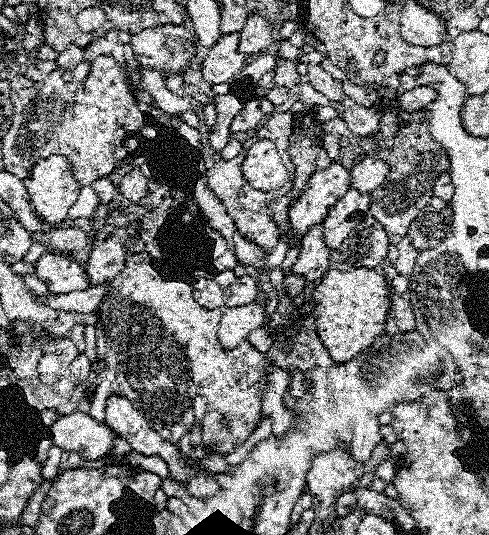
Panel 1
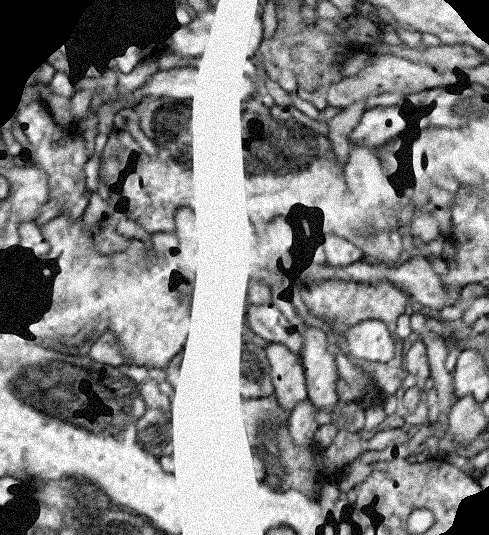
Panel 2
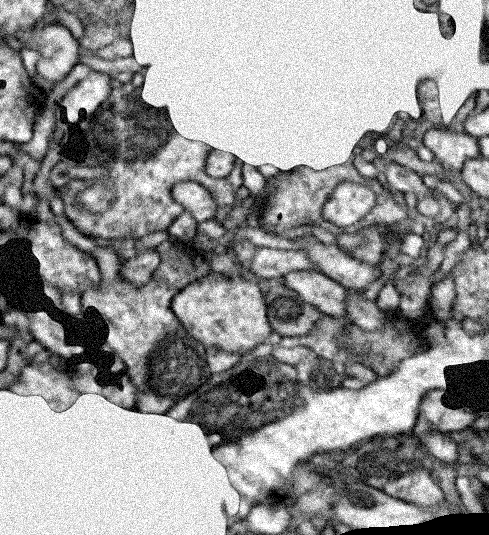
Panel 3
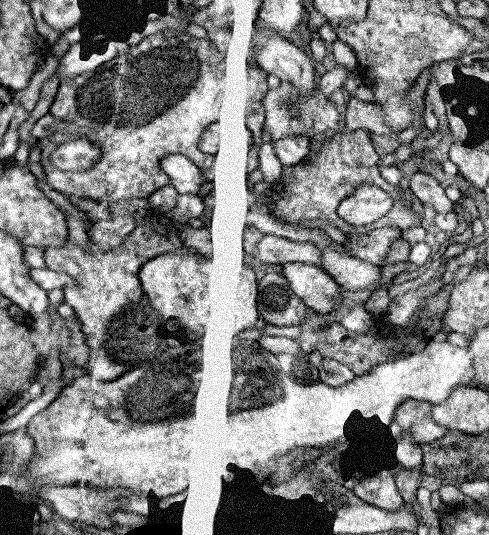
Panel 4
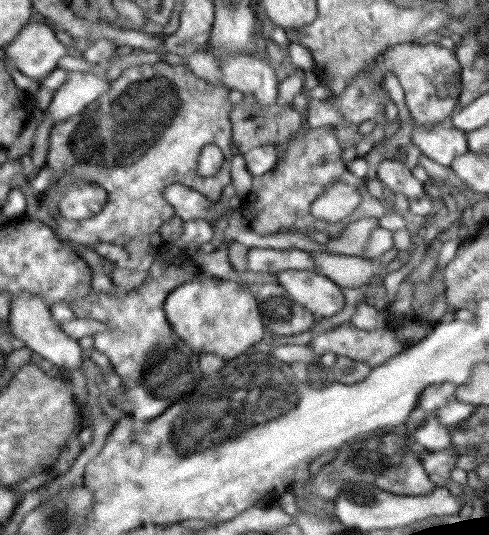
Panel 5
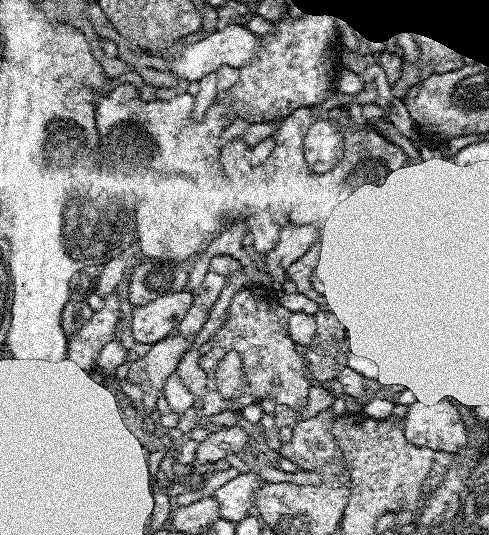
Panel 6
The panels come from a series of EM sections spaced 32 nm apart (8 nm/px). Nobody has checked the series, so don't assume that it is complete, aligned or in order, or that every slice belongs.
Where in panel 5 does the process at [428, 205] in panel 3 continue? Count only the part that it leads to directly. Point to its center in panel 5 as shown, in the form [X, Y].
[421, 207]

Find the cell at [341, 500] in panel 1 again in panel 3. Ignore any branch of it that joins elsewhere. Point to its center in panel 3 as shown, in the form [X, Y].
[19, 325]

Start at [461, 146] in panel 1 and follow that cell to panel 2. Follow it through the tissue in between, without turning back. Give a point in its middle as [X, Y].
[19, 411]

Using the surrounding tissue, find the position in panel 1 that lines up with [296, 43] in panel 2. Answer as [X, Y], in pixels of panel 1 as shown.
[44, 382]

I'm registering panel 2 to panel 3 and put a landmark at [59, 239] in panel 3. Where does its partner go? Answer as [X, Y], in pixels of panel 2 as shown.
[82, 163]

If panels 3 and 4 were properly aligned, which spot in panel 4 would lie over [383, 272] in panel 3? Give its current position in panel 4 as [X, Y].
[382, 275]

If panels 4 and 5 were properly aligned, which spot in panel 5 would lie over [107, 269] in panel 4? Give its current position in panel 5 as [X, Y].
[132, 307]

